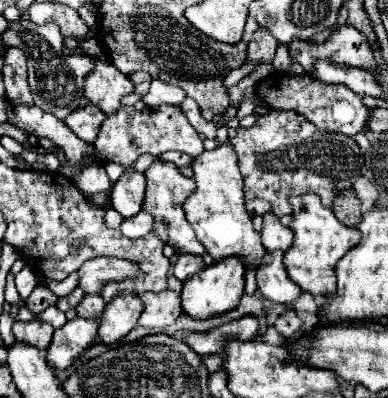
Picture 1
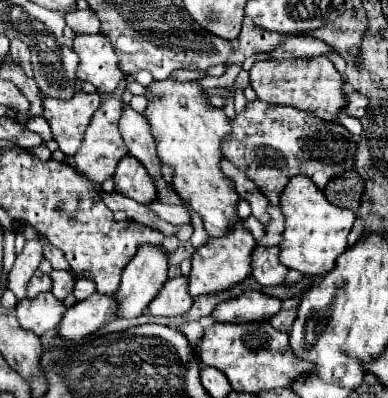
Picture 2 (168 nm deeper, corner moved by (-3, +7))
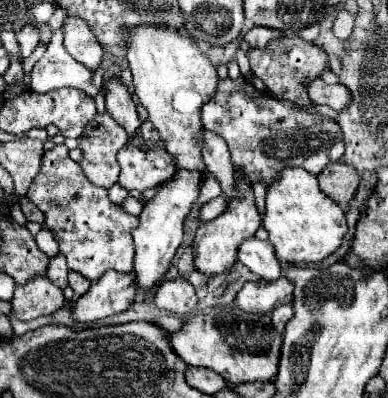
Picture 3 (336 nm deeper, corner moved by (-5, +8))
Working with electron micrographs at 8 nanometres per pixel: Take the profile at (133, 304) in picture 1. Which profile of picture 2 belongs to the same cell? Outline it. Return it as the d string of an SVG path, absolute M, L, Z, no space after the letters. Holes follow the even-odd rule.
M141 245L141 249L137 251L137 257L133 257L133 261L129 261L129 265L123 269L121 285L115 293L121 315L127 319L143 315L147 305L153 301L153 297L157 297L157 293L161 291L165 281L167 281L167 251L161 245L157 245L157 247Z

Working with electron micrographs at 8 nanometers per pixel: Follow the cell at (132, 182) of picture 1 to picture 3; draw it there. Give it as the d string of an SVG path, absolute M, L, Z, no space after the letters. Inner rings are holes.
M149 120L143 122L139 126L139 130L135 132L135 136L129 138L129 142L117 154L117 160L121 164L119 184L129 192L145 192L149 188L155 188L155 186L167 182L177 172L175 158L165 150L159 132L155 130L155 126Z

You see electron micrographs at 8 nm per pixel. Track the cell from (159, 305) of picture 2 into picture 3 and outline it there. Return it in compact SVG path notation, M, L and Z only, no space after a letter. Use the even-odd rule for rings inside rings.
M185 278L165 280L159 284L159 290L153 298L157 308L167 310L175 316L189 316L197 306L197 292Z

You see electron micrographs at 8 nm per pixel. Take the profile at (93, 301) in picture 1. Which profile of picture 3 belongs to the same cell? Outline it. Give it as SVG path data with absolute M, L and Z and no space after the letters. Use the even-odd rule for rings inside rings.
M69 272L69 286L73 288L73 292L75 292L75 296L79 298L79 296L83 296L87 290L89 290L89 280L83 276L83 274L79 274L79 272Z

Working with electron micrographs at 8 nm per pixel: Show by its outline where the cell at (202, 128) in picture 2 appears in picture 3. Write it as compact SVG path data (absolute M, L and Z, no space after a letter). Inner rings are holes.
M139 26L139 28L123 28L123 30L127 32L127 36L125 36L127 62L133 72L135 94L139 96L141 104L147 108L149 120L153 122L153 126L163 136L167 152L171 152L171 156L175 156L177 168L191 168L191 170L201 168L201 172L205 172L203 158L199 156L199 140L201 140L199 132L203 132L199 108L209 100L211 92L215 92L215 84L219 82L217 70L213 68L209 58L205 54L201 54L201 50L191 40L191 36L187 36L183 30L169 28L169 26Z

